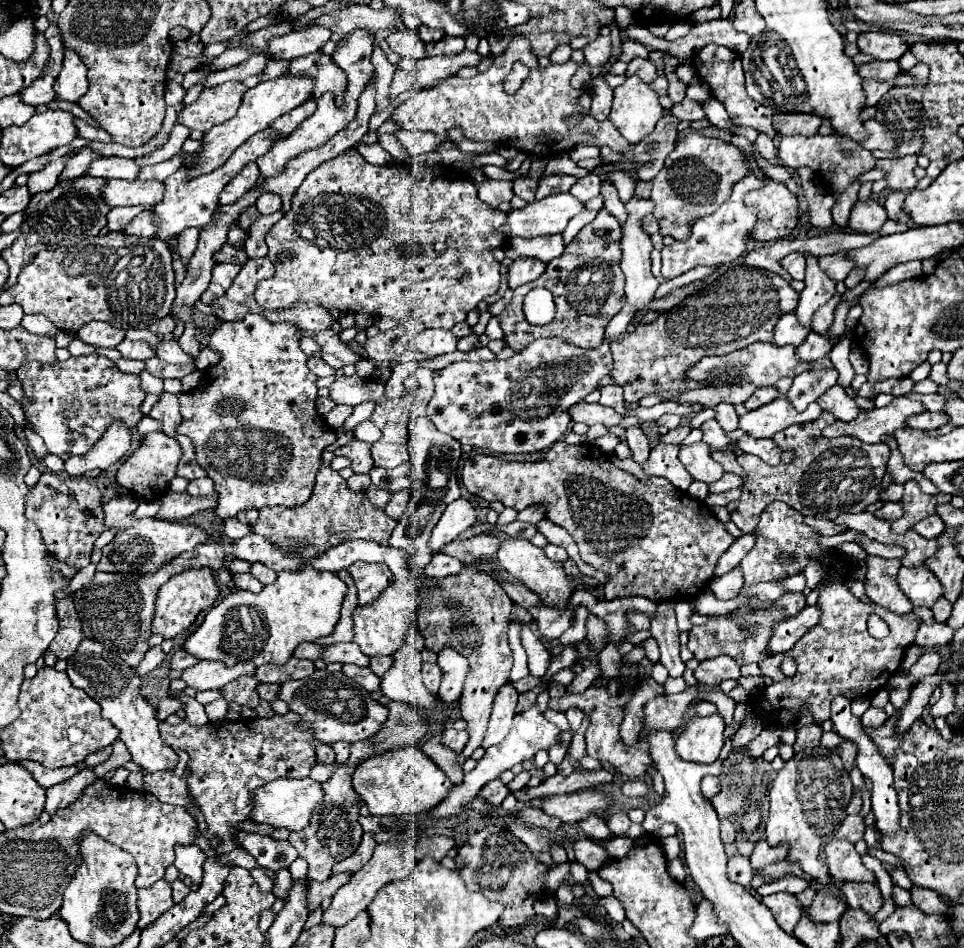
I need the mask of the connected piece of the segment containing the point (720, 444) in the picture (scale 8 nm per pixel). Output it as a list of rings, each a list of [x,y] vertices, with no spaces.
[[[710,419],[702,425],[702,431],[704,431],[704,437],[702,441],[708,443],[712,449],[726,449],[728,445],[732,445],[732,439],[728,437],[728,433],[724,433],[724,429],[720,429],[720,425]]]

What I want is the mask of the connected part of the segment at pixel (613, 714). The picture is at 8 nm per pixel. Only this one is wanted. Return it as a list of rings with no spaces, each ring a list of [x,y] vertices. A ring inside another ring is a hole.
[[[590,687],[586,689],[582,695],[570,695],[566,693],[564,697],[560,699],[550,699],[550,709],[556,709],[556,711],[566,711],[570,707],[578,707],[582,709],[584,713],[590,715],[590,725],[586,729],[586,751],[590,757],[598,759],[598,761],[608,761],[610,765],[614,765],[626,779],[634,779],[634,777],[644,777],[646,775],[646,767],[652,765],[652,759],[648,755],[648,745],[646,741],[640,737],[638,745],[634,747],[626,747],[618,735],[618,727],[620,727],[620,721],[622,721],[622,707],[626,705],[626,701],[630,699],[630,691],[628,693],[620,693],[618,699],[610,697],[606,693],[604,687]]]

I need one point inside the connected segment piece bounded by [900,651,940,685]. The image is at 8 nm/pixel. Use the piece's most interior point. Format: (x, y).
(927, 664)

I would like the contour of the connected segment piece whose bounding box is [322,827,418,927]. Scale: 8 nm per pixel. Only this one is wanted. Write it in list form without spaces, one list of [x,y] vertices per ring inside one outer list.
[[[410,827],[410,829],[404,829],[400,835],[398,835],[398,841],[396,843],[388,843],[388,845],[378,845],[374,849],[374,855],[372,859],[358,871],[354,873],[354,877],[336,891],[336,895],[332,897],[332,905],[330,909],[324,911],[324,917],[322,917],[322,923],[328,923],[332,927],[340,927],[340,925],[346,925],[350,919],[356,917],[356,913],[360,913],[362,909],[366,909],[370,905],[370,901],[376,897],[378,889],[384,887],[386,883],[392,883],[392,881],[398,881],[398,879],[404,879],[410,875],[410,871],[414,869],[414,847],[416,847],[416,839],[418,837],[418,829],[416,827]]]

